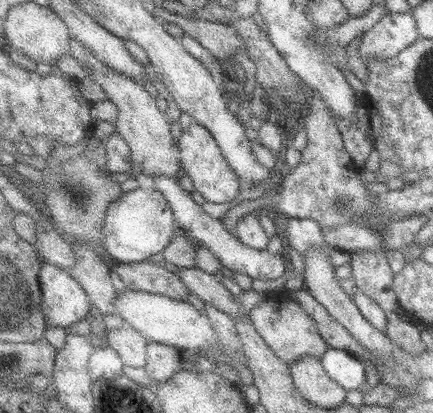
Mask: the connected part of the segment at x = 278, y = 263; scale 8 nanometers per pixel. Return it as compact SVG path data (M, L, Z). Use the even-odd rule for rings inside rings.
M160 176L153 179L154 189L159 190L168 201L170 201L173 209L177 226L181 228L185 235L189 236L193 241L197 242L200 247L205 247L221 261L221 264L235 272L247 274L255 280L277 280L284 276L285 272L290 268L287 259L276 253L265 250L257 250L243 244L237 235L232 235L227 228L227 225L218 218L211 218L201 205L197 204L191 194L189 194L189 185L175 178L165 178Z

